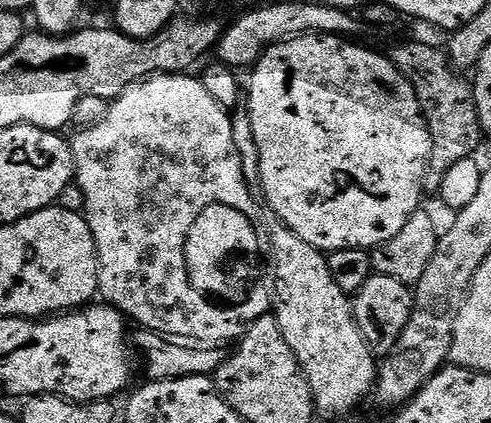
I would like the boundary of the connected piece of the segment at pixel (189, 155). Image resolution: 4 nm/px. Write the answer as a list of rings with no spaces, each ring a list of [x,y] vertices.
[[[188,73],[179,75],[149,75],[147,79],[141,79],[139,83],[130,85],[125,91],[117,95],[115,99],[108,104],[106,117],[98,121],[93,127],[85,127],[77,130],[76,136],[71,136],[72,152],[76,162],[75,183],[79,185],[84,194],[83,216],[88,220],[90,233],[94,237],[96,246],[96,256],[100,259],[100,289],[99,294],[105,295],[107,302],[111,306],[117,307],[119,311],[124,312],[129,320],[137,319],[139,326],[145,331],[157,331],[159,335],[175,337],[180,341],[195,341],[200,345],[225,345],[233,339],[239,341],[243,339],[244,334],[252,326],[254,321],[258,321],[263,315],[269,314],[274,307],[274,296],[266,293],[258,293],[252,297],[250,305],[244,305],[242,309],[234,311],[232,305],[232,291],[224,289],[206,289],[200,281],[196,287],[190,275],[188,267],[188,241],[190,235],[200,221],[200,217],[214,207],[224,207],[230,211],[244,209],[252,213],[254,209],[262,209],[257,196],[246,185],[246,177],[242,169],[242,157],[238,153],[238,145],[234,145],[234,129],[232,128],[232,116],[214,97],[210,97],[210,92],[206,90],[206,85],[200,83],[199,78],[193,77]]]

